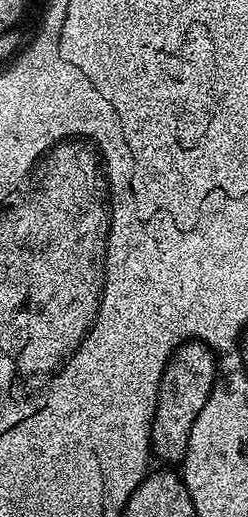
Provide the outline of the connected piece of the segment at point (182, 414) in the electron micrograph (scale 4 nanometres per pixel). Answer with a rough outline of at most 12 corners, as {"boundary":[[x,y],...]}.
{"boundary":[[187,340],[159,382],[151,452],[173,466],[219,379],[213,349]]}

